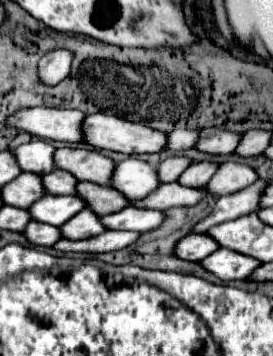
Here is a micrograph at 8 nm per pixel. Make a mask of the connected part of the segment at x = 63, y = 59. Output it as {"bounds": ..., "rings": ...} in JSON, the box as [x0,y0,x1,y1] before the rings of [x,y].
{"bounds":[39,49,71,85],"rings":[[[55,49],[45,57],[41,57],[39,81],[43,81],[43,85],[57,85],[67,77],[69,69],[71,69],[71,51]]]}

